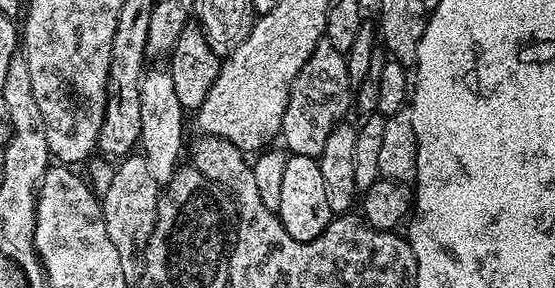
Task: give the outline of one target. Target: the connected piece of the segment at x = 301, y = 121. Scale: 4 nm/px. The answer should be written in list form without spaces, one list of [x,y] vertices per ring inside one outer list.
[[[321,40],[306,64],[298,72],[288,92],[286,112],[282,115],[280,134],[283,145],[292,154],[301,154],[319,159],[326,140],[338,122],[345,121],[344,114],[354,106],[354,87],[348,79],[348,59],[338,52],[327,40]]]

